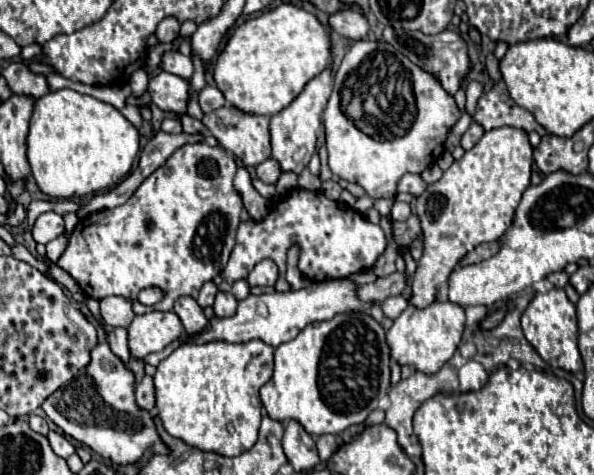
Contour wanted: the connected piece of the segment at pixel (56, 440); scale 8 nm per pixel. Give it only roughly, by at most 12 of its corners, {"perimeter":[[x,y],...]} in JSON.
{"perimeter":[[49,431],[53,453],[67,459],[75,447],[61,433]]}

